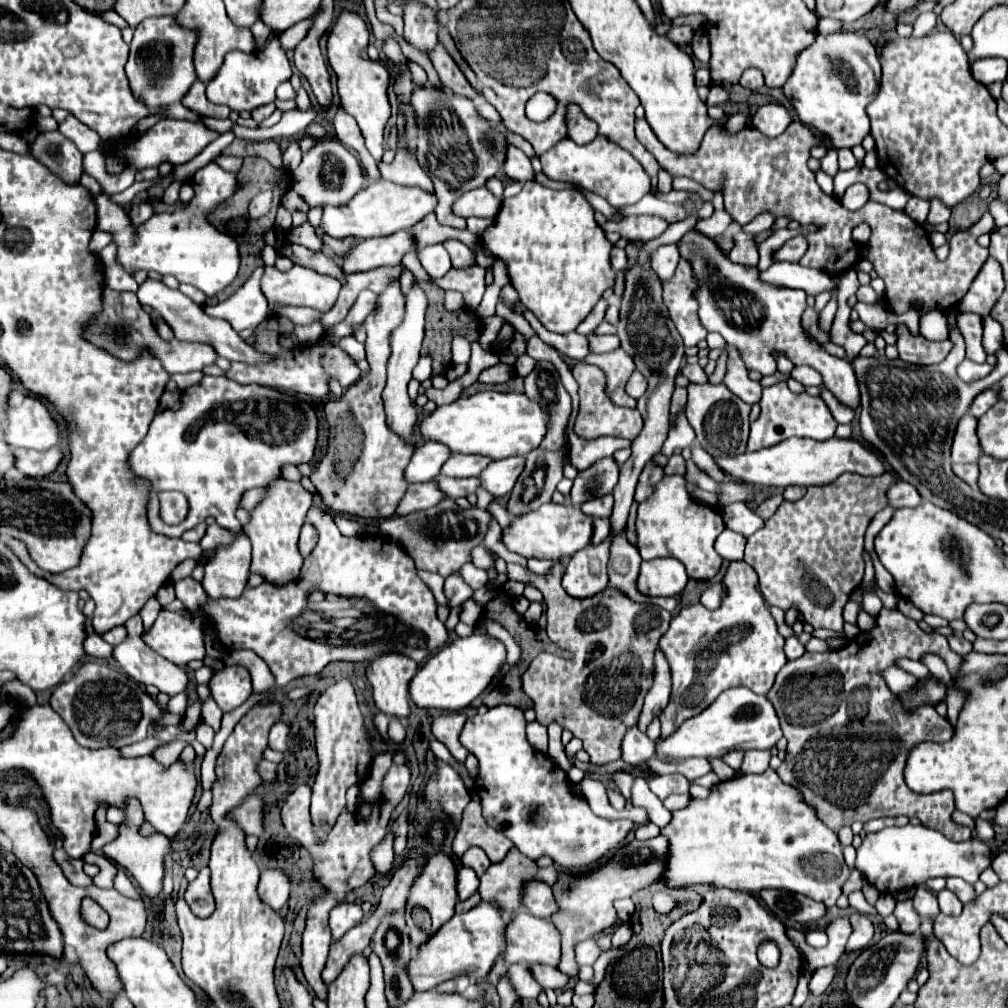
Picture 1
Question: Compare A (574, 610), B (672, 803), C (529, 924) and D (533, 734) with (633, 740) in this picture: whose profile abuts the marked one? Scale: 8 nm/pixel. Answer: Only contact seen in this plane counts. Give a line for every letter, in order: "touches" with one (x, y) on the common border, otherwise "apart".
A: touches (623, 737)
B: apart
C: apart
D: apart

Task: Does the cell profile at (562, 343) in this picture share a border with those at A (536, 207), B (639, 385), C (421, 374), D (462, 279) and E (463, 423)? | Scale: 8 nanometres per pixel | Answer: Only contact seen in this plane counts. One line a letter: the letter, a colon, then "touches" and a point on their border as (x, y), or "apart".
A: touches (544, 325)
B: apart
C: apart
D: apart
E: apart

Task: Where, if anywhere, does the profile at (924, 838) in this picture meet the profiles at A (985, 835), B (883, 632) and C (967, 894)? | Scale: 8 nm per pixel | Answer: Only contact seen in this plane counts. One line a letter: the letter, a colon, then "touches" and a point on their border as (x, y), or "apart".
A: touches (979, 839)
B: touches (945, 835)
C: touches (960, 878)

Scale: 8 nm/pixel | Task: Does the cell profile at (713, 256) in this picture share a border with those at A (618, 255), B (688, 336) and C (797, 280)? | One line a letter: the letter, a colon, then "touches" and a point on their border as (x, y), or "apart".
A: apart
B: touches (694, 293)
C: touches (781, 286)

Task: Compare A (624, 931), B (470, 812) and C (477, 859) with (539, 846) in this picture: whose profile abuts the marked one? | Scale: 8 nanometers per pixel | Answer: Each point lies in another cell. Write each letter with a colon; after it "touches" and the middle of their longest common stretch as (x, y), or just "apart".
A: apart
B: touches (492, 826)
C: apart

